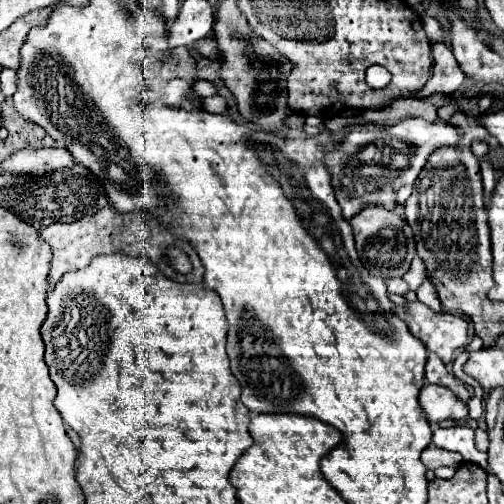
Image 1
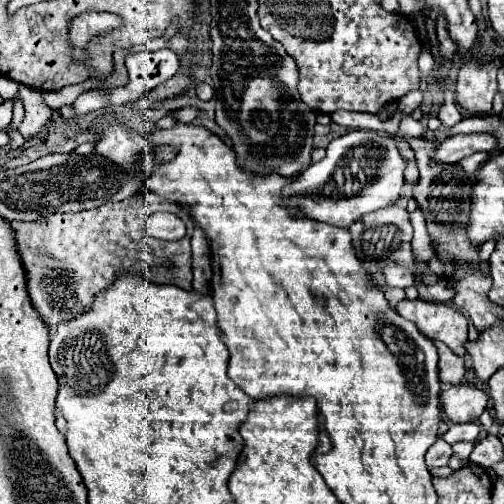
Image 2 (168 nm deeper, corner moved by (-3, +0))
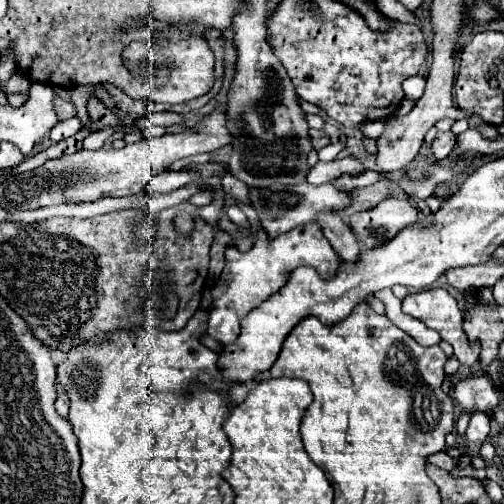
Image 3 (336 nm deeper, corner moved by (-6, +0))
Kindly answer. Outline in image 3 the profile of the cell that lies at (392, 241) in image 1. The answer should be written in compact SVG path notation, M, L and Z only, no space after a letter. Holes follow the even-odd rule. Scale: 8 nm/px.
M389 197L383 199L377 207L355 213L349 217L349 225L353 233L357 233L365 245L365 249L375 247L375 243L383 243L405 225L417 221L417 209L407 199Z

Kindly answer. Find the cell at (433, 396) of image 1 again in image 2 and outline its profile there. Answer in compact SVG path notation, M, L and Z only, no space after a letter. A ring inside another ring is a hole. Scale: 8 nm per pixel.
M452 385L440 391L440 407L452 423L476 421L488 405L488 395L478 387Z

